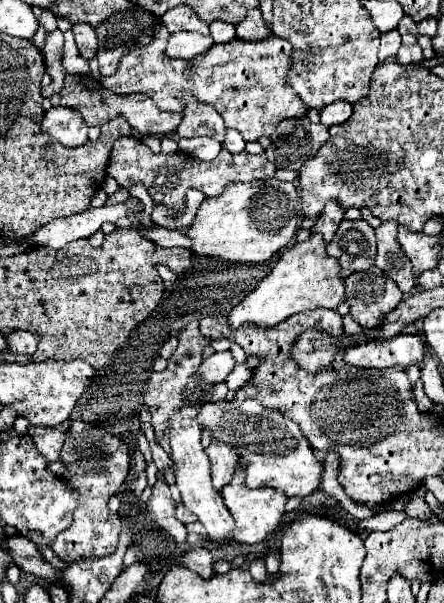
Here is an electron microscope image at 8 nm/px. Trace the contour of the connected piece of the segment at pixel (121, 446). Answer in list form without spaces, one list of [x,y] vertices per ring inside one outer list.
[[[73,422],[71,430],[67,432],[65,446],[61,456],[67,466],[65,480],[67,484],[75,486],[81,494],[79,506],[75,510],[75,520],[71,528],[61,532],[51,548],[55,554],[65,562],[77,562],[89,556],[109,556],[117,550],[119,534],[121,534],[121,518],[115,512],[109,512],[107,500],[121,488],[125,476],[129,472],[129,450],[123,440],[109,436],[105,430],[87,424],[87,422]]]

